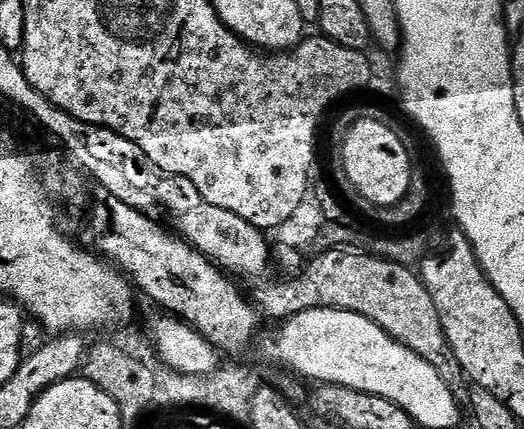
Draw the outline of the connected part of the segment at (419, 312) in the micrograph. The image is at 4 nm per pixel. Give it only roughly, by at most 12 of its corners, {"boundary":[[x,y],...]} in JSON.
{"boundary":[[320,252],[300,277],[257,285],[266,318],[319,307],[369,317],[433,365],[461,405],[470,386],[412,268]]}

